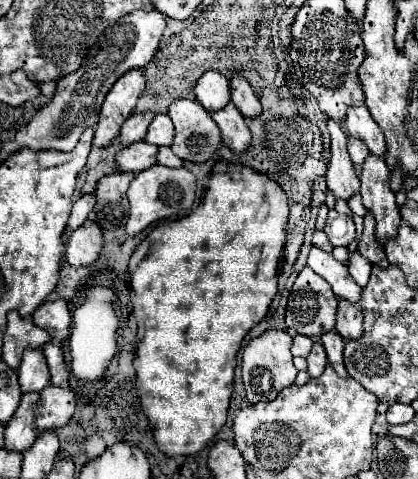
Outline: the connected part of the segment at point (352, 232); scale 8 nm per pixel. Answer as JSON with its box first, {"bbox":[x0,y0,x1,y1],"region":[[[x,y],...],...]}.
{"bbox":[324,209,356,247],"region":[[[330,209],[328,213],[328,219],[326,219],[326,227],[324,227],[324,233],[328,235],[330,243],[336,247],[336,245],[350,245],[356,237],[356,227],[354,227],[354,221],[352,217],[348,215],[342,215],[338,213],[336,209]]]}

